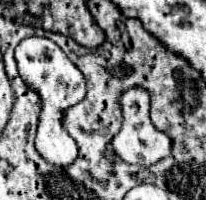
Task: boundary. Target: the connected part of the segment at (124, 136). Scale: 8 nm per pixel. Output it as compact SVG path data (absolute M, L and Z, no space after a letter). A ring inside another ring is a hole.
M128 88L120 94L118 98L120 106L122 106L122 112L124 112L124 122L122 122L122 130L112 138L112 148L116 150L104 150L104 156L114 162L118 156L124 160L124 162L130 162L130 164L154 164L158 162L160 158L168 156L170 154L170 138L160 132L152 122L150 122L150 94L144 90L144 88Z

